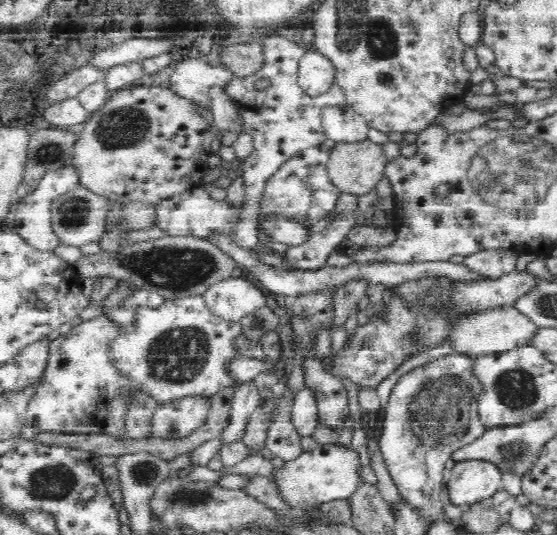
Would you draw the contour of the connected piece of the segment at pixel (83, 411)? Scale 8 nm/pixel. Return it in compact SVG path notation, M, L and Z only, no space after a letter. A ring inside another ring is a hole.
M100 315L93 320L82 322L77 326L74 326L71 331L66 336L60 336L57 340L52 341L51 348L51 358L48 361L47 369L45 370L47 373L47 378L44 379L44 385L40 387L39 394L32 399L31 406L28 407L27 413L27 426L34 428L36 433L62 433L62 434L70 434L70 435L92 435L92 434L108 434L114 436L115 438L119 438L120 440L126 439L125 437L125 420L124 415L126 412L127 403L132 401L125 401L127 399L119 397L121 392L126 392L128 390L136 390L134 386L128 387L127 379L124 377L119 377L116 371L113 371L111 362L109 361L107 348L109 347L109 343L113 341L114 336L116 336L116 328L114 328L114 322L110 320L106 315Z

